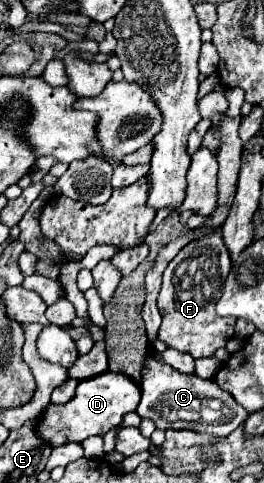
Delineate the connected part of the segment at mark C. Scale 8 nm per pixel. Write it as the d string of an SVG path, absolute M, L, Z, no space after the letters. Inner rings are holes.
M146 356L146 376L142 376L142 400L136 408L142 418L154 420L160 430L196 430L214 436L228 436L232 430L242 426L248 412L214 380L200 378L198 374L184 374L168 364L158 364Z

